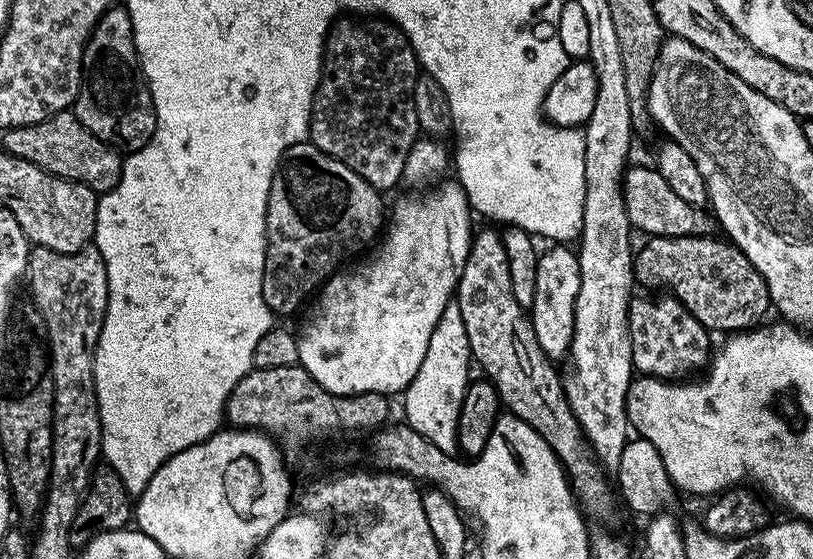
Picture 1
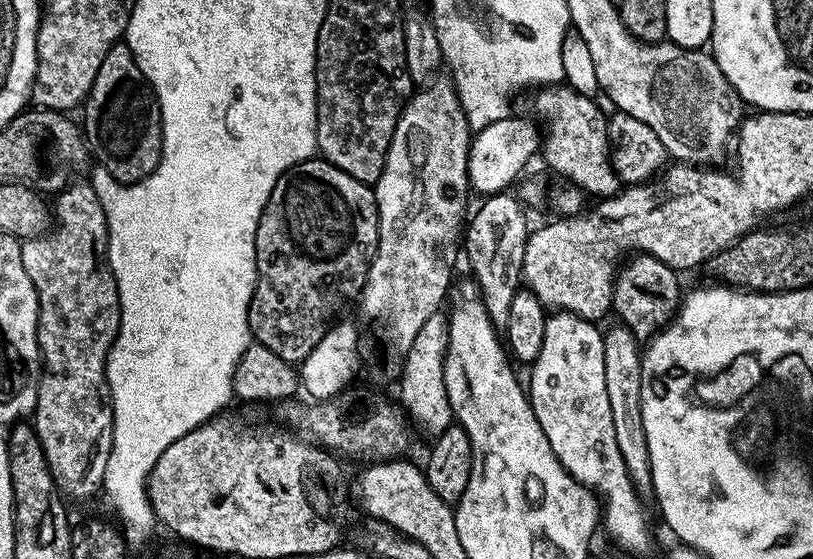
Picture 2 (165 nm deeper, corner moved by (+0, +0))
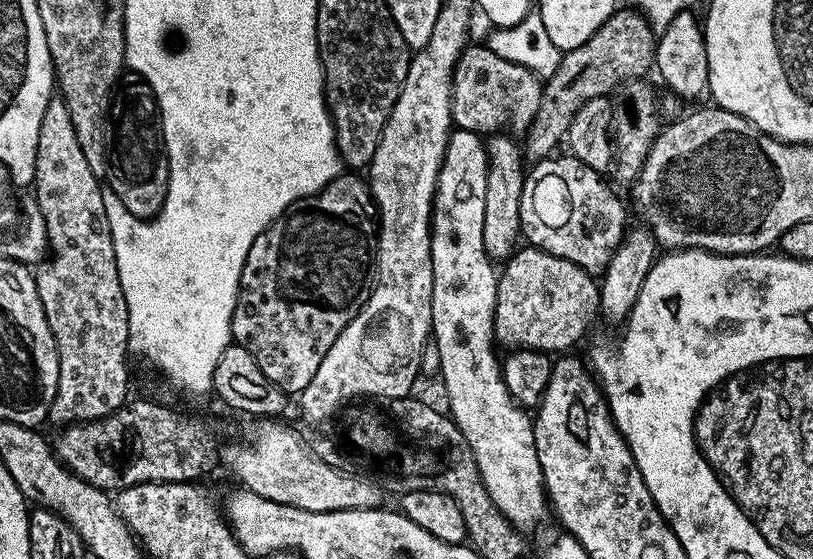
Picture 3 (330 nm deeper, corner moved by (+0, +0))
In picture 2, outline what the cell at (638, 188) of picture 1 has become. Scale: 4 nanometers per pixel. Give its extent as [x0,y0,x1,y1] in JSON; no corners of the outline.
[536,86,622,198]

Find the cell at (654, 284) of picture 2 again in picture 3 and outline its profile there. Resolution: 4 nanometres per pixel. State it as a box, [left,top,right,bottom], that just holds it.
[520,154,626,274]

